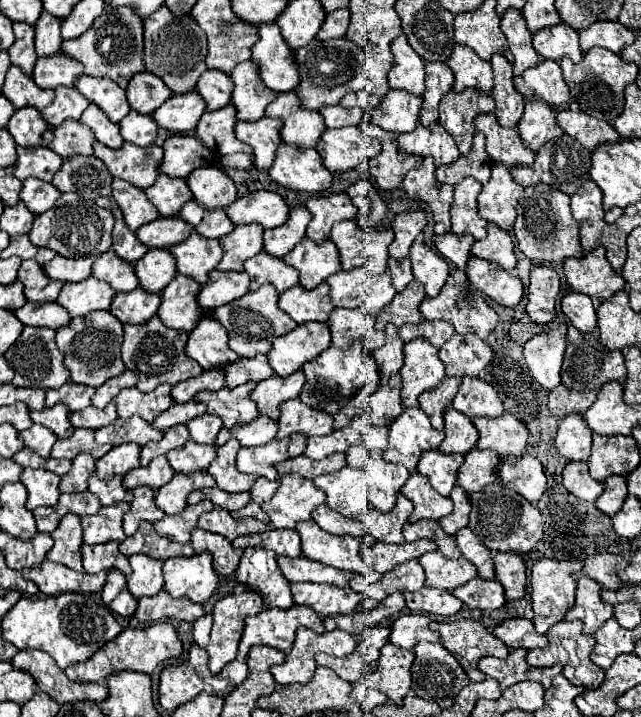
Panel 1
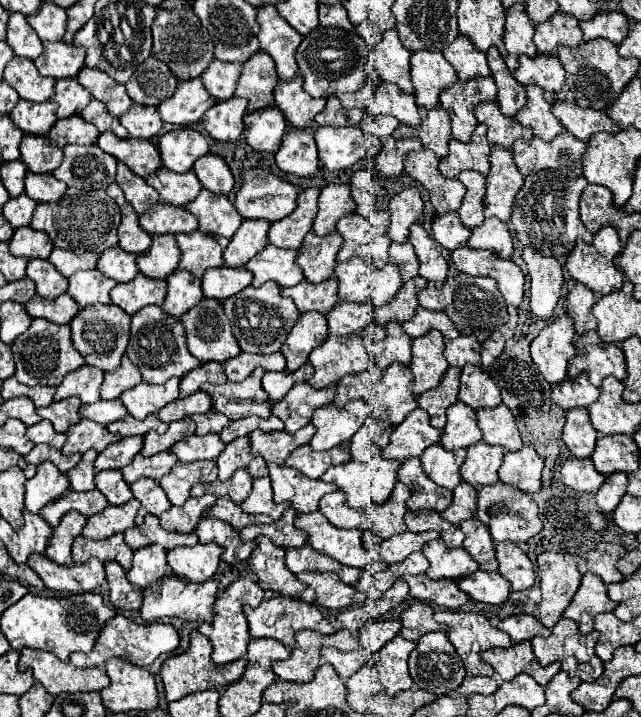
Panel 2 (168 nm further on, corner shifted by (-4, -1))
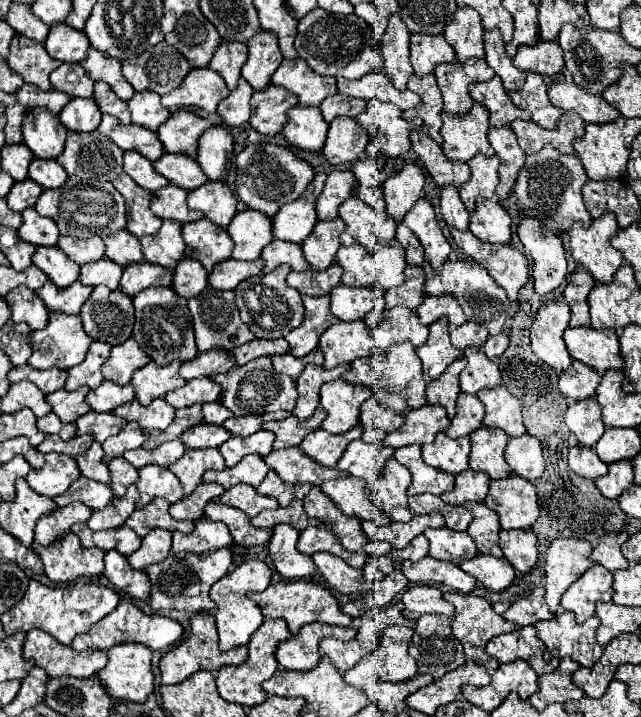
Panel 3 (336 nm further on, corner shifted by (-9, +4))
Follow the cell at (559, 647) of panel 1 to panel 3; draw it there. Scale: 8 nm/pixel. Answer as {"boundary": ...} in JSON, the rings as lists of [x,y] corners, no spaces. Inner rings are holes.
{"boundary":[[[560,612],[552,620],[536,624],[538,638],[558,658],[570,656],[580,666],[592,666],[602,656],[596,642],[596,628],[600,620],[594,616],[584,624],[576,624],[572,612]]]}

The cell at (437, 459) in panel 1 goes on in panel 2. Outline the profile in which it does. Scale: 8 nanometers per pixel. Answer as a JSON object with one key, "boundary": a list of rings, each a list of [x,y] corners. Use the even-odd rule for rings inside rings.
{"boundary":[[[435,443],[435,445],[427,447],[419,459],[421,459],[421,467],[423,467],[425,475],[433,483],[453,491],[461,483],[459,467],[463,465],[465,455],[467,455],[467,449],[445,451],[439,443]]]}

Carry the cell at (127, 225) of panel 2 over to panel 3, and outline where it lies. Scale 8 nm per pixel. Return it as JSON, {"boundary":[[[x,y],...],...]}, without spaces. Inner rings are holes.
{"boundary":[[[122,172],[112,184],[124,196],[128,206],[126,230],[138,238],[156,234],[162,220],[158,220],[150,210],[150,192],[146,192],[144,188],[138,188],[138,184],[134,184],[134,180],[126,172]]]}

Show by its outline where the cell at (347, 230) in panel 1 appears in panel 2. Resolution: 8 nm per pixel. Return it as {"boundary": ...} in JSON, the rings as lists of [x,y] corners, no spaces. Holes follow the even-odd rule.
{"boundary":[[[349,213],[337,221],[337,231],[343,235],[343,247],[337,261],[361,257],[375,267],[383,267],[389,261],[389,237],[385,229],[371,225],[359,213]]]}

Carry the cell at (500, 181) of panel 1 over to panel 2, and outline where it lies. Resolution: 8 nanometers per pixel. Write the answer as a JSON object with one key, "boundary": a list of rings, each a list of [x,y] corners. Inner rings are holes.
{"boundary":[[[491,145],[491,169],[485,185],[485,217],[497,217],[501,221],[511,219],[511,205],[517,191],[523,185],[511,151]]]}

